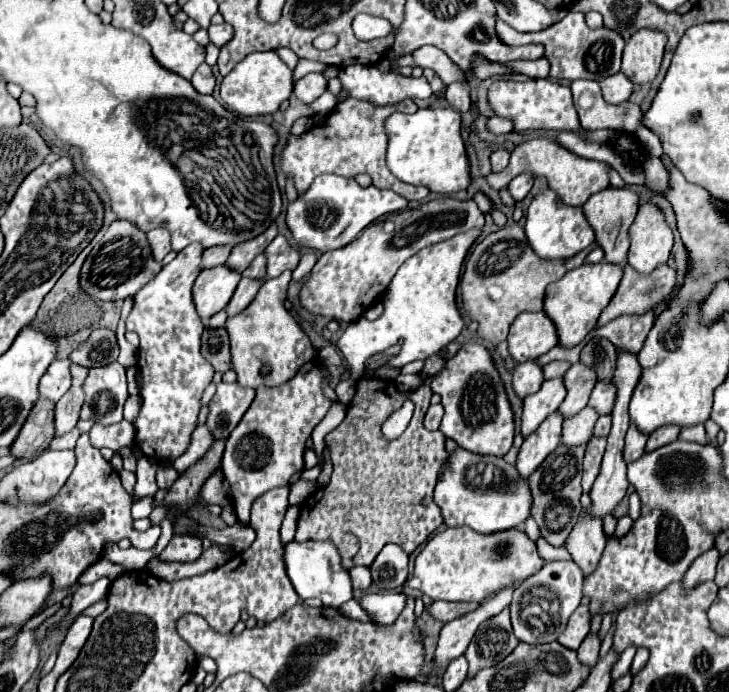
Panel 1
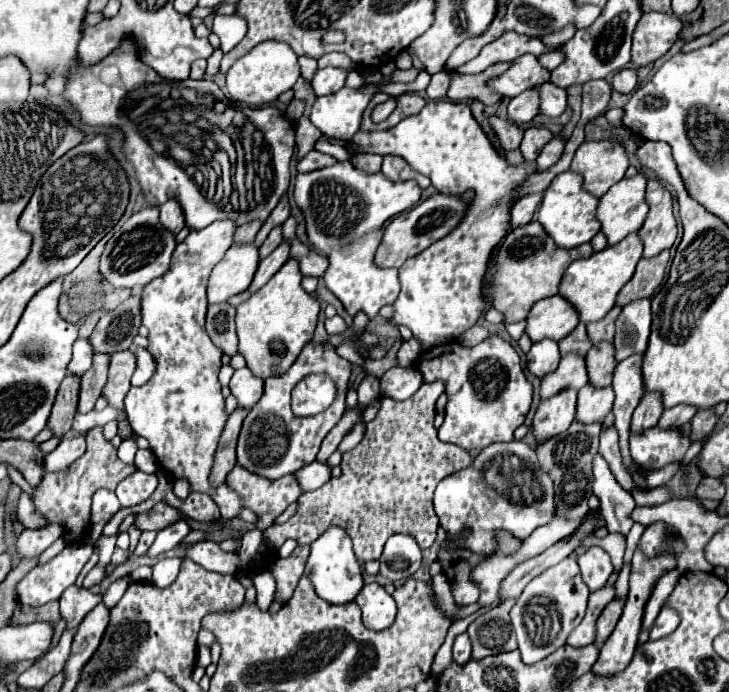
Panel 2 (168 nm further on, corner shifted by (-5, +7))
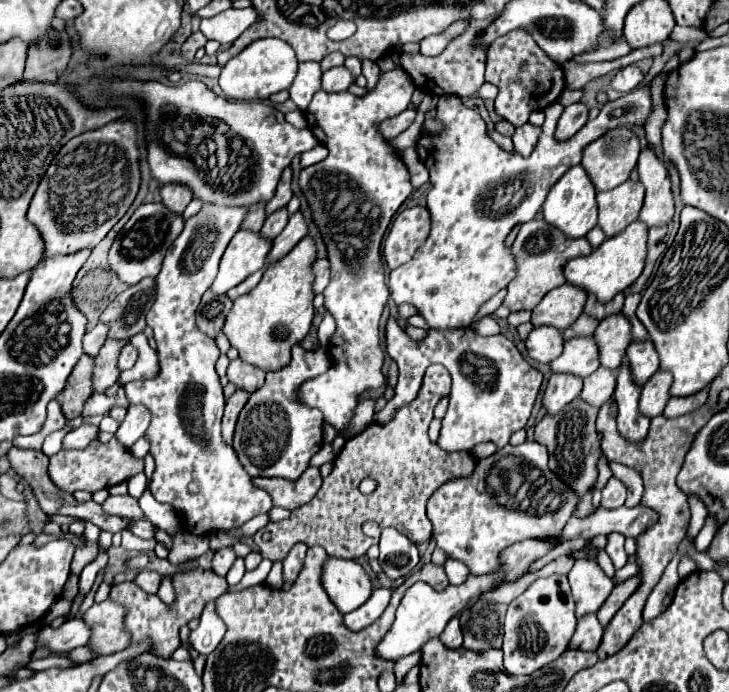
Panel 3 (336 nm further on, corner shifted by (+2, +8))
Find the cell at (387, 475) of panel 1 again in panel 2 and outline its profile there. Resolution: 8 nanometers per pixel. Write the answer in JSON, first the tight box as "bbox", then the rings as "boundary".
{"bbox":[264,381,472,565],"boundary":[[[434,381],[424,383],[408,401],[396,401],[382,395],[378,415],[366,425],[362,441],[342,455],[342,475],[330,479],[316,491],[300,495],[296,515],[264,533],[266,547],[280,549],[288,537],[296,539],[298,545],[310,545],[328,525],[340,525],[352,537],[360,565],[380,559],[386,539],[396,533],[406,533],[416,539],[420,549],[428,549],[438,529],[438,515],[432,507],[434,489],[444,477],[460,471],[472,461],[466,449],[438,439],[434,405],[442,393],[442,381]]]}

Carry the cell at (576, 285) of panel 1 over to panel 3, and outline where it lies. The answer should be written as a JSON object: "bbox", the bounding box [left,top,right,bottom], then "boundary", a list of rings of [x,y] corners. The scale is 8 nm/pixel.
{"bbox":[565,220,649,302],"boundary":[[[635,220],[621,234],[607,238],[589,256],[573,258],[565,266],[567,282],[579,288],[585,288],[587,292],[595,294],[601,302],[611,300],[617,292],[625,290],[627,284],[633,284],[641,276],[645,266],[645,256],[647,256],[647,232],[649,232],[649,226],[643,224],[641,220]]]}

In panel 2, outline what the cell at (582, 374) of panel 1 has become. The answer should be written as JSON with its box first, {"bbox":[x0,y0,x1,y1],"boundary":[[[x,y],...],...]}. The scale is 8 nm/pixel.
{"bbox":[586,345,614,387],"boundary":[[[596,345],[586,353],[588,383],[594,387],[610,385],[610,373],[614,371],[614,345]]]}

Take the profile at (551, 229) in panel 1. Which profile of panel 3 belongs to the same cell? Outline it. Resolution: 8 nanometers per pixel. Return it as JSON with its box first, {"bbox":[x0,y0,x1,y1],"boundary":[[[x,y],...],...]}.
{"bbox":[543,164,597,238],"boundary":[[[581,164],[575,168],[569,168],[567,176],[561,176],[559,184],[555,184],[555,188],[551,188],[551,192],[543,204],[543,216],[549,224],[563,230],[569,238],[581,238],[597,224],[595,186]]]}

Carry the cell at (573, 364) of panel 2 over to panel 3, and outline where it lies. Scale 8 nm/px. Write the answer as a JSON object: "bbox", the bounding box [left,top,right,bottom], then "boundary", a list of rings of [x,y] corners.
{"bbox":[551,336,599,378],"boundary":[[[595,336],[567,340],[563,354],[551,362],[551,368],[553,372],[571,372],[581,378],[595,372],[599,368],[599,346]]]}

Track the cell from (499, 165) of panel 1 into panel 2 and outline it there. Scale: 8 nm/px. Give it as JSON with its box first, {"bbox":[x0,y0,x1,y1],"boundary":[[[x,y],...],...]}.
{"bbox":[490,117,524,151],"boundary":[[[490,117],[490,125],[494,127],[504,151],[514,151],[514,149],[520,147],[520,141],[522,141],[522,135],[524,135],[522,127],[514,125],[510,121],[502,121],[498,117]]]}

